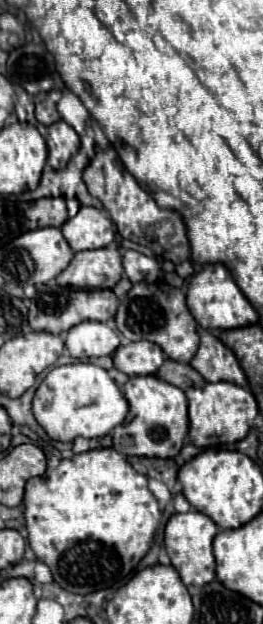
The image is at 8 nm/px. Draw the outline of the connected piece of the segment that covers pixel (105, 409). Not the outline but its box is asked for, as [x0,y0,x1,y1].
[33,363,129,441]

